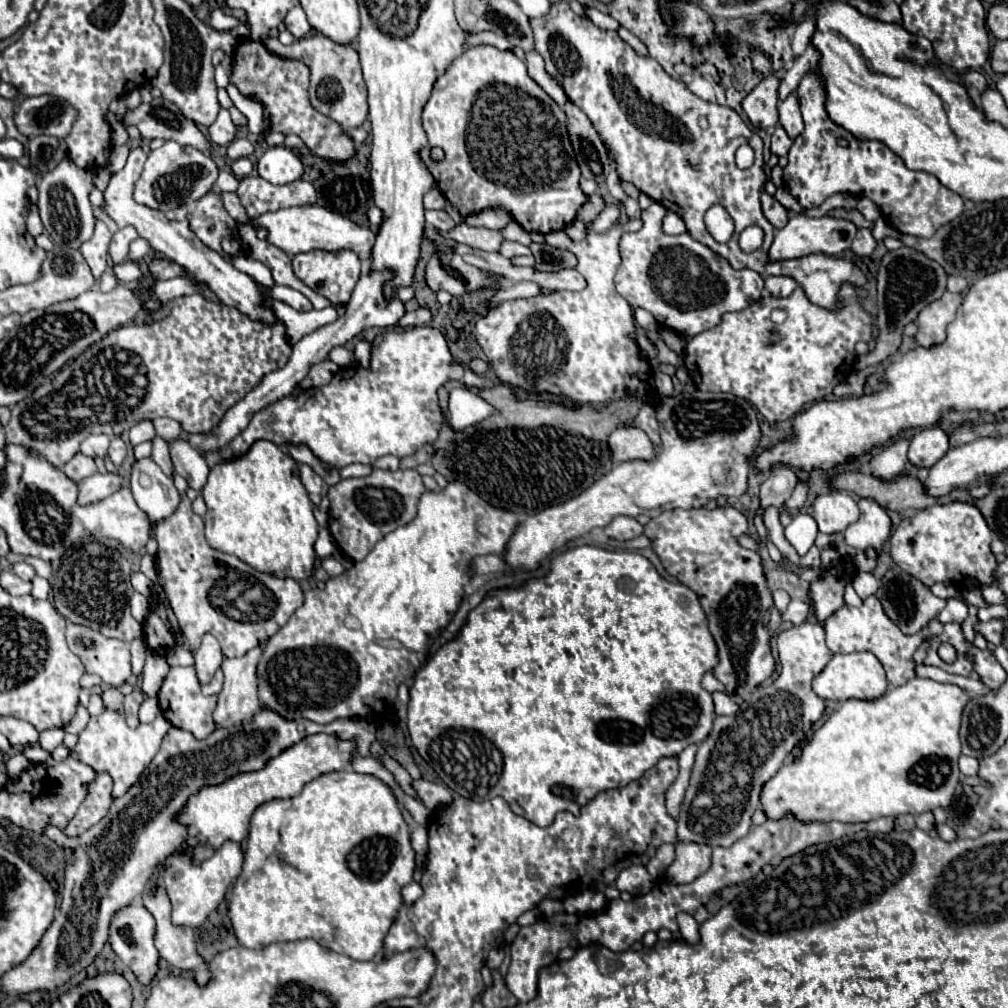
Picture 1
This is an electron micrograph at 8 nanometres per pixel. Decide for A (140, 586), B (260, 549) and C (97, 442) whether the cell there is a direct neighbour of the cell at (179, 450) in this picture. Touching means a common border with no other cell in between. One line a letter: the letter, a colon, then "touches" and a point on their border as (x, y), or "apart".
A: apart
B: touches (207, 478)
C: apart

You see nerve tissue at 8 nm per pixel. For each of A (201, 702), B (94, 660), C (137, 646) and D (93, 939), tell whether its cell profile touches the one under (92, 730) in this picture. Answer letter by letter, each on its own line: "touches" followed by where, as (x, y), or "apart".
A: touches (167, 719)
B: apart
C: apart
D: touches (146, 768)

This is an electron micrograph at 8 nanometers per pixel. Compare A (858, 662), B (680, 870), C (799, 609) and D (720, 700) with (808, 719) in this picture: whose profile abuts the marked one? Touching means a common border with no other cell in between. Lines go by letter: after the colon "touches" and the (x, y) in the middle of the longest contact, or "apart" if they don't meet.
A: touches (815, 677)
B: touches (696, 842)
C: touches (802, 622)
D: touches (729, 716)

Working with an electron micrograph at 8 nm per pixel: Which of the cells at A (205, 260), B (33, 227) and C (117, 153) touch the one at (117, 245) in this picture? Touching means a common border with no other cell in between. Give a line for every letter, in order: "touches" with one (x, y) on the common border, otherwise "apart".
A: touches (129, 225)
B: apart
C: apart

